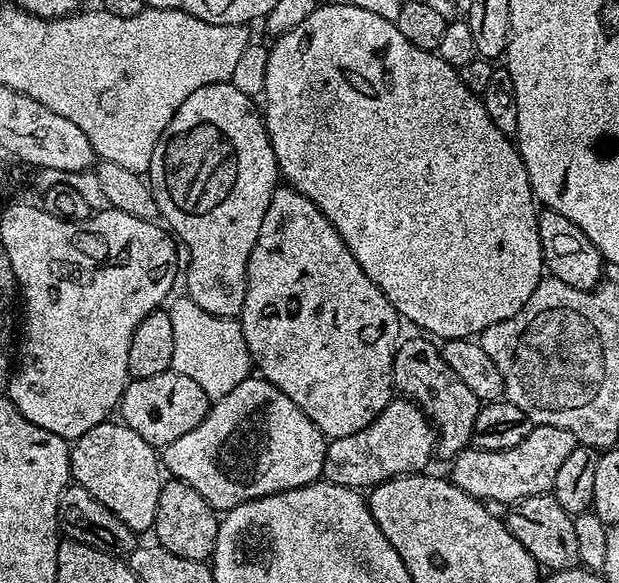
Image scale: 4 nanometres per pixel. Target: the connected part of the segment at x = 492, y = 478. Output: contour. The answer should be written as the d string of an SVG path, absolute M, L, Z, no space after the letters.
M536 425L533 426L530 437L526 437L522 445L514 445L514 449L461 451L451 460L450 481L475 499L487 501L489 504L511 505L519 499L549 494L554 485L554 477L558 477L558 469L562 469L566 457L574 453L577 445L574 433L570 433L570 429L558 429L554 425Z

